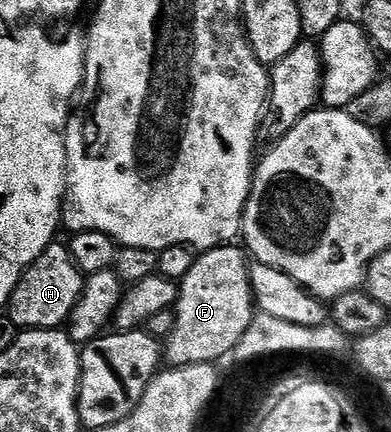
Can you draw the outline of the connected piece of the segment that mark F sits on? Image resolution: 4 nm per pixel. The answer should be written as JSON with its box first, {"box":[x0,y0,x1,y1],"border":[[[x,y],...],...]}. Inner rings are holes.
{"box":[165,246,257,366],"border":[[[220,246],[208,248],[202,254],[196,255],[193,262],[193,270],[185,274],[185,278],[179,284],[179,299],[173,309],[175,314],[175,326],[173,334],[166,337],[165,356],[171,359],[175,366],[184,364],[209,364],[219,362],[222,356],[230,357],[242,335],[250,329],[251,320],[254,319],[257,309],[255,296],[251,292],[251,269],[249,256],[242,247]]]}

